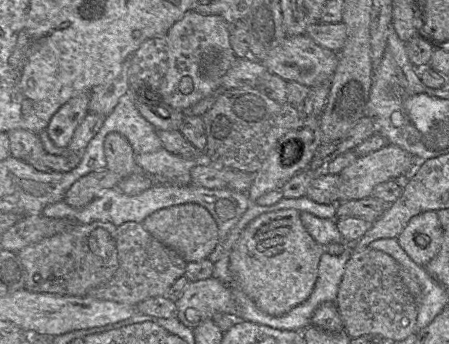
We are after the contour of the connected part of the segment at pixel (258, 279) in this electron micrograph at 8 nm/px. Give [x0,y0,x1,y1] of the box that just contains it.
[230,209,324,316]

